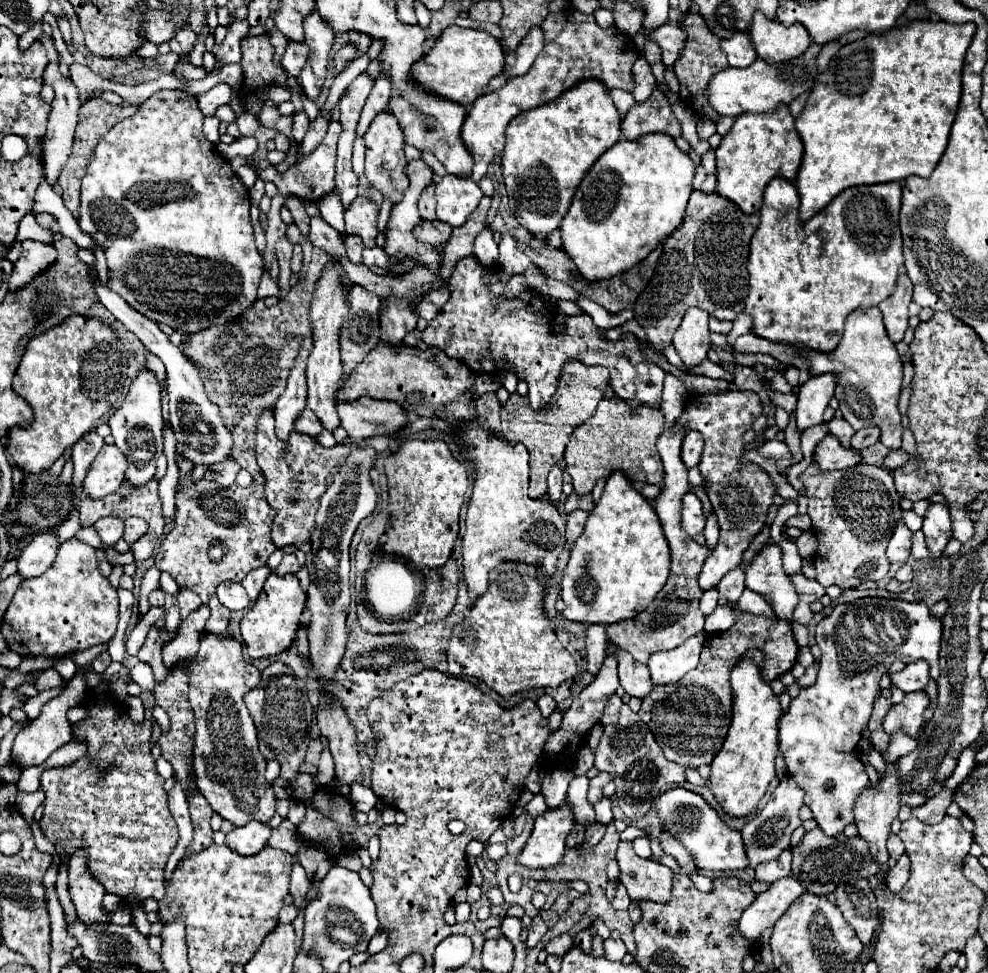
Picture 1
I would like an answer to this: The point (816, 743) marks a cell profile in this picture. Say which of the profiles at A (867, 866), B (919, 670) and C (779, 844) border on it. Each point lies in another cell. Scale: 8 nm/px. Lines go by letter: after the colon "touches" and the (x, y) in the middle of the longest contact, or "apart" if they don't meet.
A: touches (828, 834)
B: touches (923, 660)
C: touches (799, 786)

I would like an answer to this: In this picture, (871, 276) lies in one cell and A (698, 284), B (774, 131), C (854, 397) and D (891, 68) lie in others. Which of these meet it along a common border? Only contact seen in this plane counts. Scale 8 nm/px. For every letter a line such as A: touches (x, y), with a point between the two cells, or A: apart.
A: touches (747, 261)
B: touches (767, 185)
C: touches (841, 337)
D: touches (833, 197)

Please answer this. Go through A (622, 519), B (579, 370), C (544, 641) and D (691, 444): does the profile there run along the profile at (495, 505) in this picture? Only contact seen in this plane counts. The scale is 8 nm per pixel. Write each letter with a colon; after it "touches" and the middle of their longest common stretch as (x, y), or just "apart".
A: touches (559, 588)
B: touches (528, 466)
C: touches (538, 579)
D: apart

